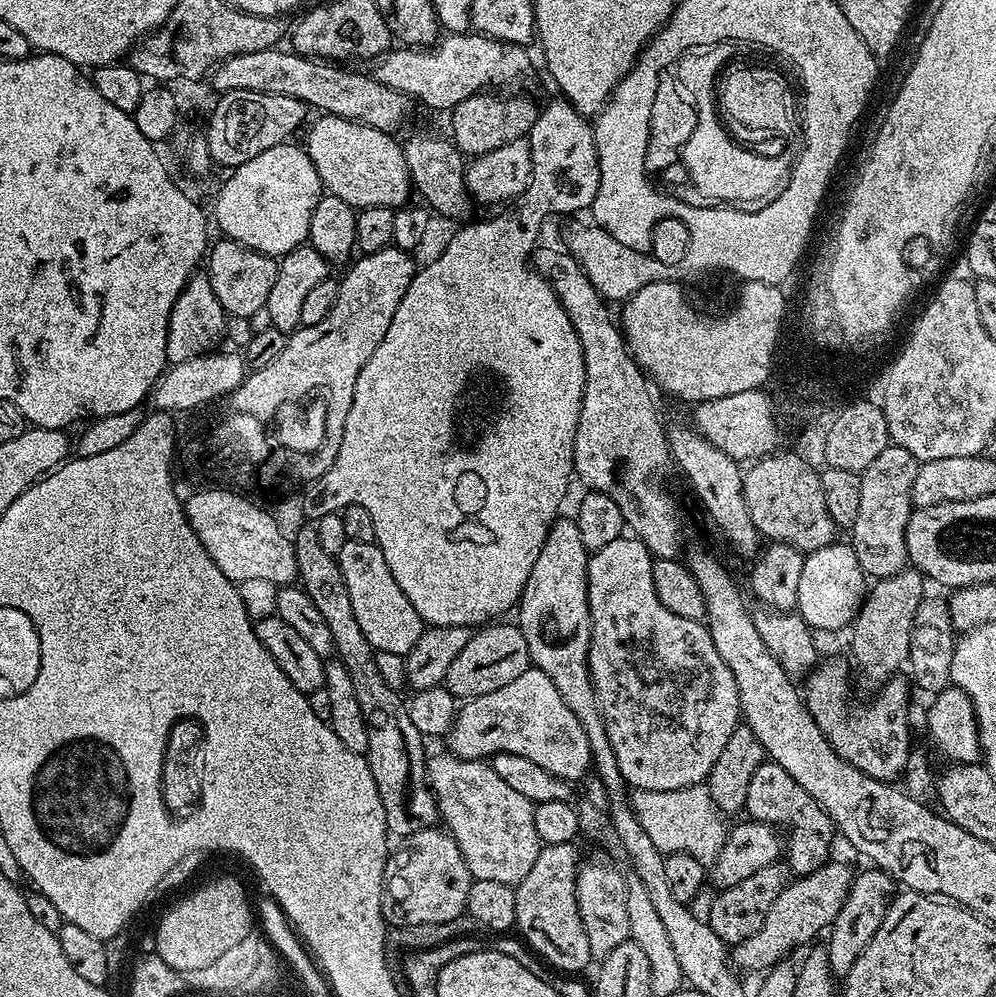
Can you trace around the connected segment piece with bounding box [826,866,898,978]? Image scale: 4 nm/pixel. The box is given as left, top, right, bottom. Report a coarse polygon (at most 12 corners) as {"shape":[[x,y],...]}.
{"shape":[[868,866],[826,932],[833,976],[846,977],[897,892]]}

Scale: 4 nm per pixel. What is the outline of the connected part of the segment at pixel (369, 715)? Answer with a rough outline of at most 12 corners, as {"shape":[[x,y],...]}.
{"shape":[[294,532],[299,587],[322,614],[366,722],[388,831],[437,823],[426,738],[378,670],[340,561]]}

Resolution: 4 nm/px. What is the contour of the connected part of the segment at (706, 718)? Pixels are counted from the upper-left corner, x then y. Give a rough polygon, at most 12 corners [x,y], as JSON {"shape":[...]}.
{"shape":[[653,555],[588,558],[586,674],[629,789],[704,784],[741,723]]}

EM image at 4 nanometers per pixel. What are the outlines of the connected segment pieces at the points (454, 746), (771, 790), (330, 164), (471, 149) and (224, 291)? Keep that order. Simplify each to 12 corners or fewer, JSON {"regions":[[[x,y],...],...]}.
{"regions":[[[535,666],[467,701],[446,743],[458,759],[530,758],[577,782],[582,722]],[[771,762],[750,778],[746,812],[779,826],[797,877],[829,863],[832,820]],[[321,115],[306,151],[355,210],[413,195],[401,141]],[[471,96],[450,109],[465,157],[525,139],[530,97]],[[227,238],[206,275],[229,316],[266,306],[278,260]]]}

